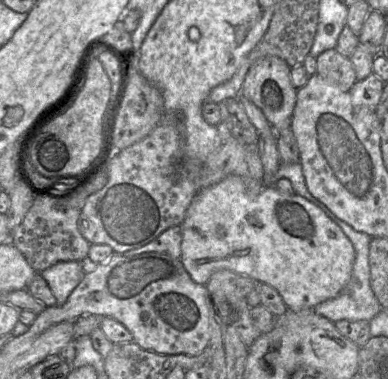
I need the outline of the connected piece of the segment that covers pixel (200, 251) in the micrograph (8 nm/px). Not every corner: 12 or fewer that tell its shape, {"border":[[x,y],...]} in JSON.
{"border":[[242,178],[199,190],[180,260],[313,309],[355,250],[315,204]]}

